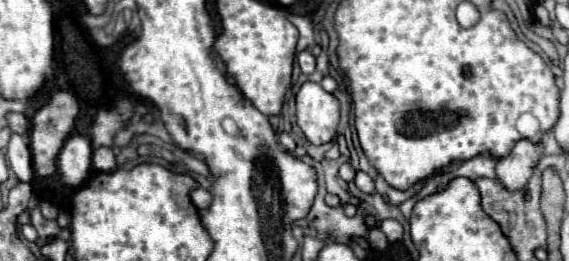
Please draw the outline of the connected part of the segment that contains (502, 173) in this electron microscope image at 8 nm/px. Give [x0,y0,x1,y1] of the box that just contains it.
[495,140,543,192]

